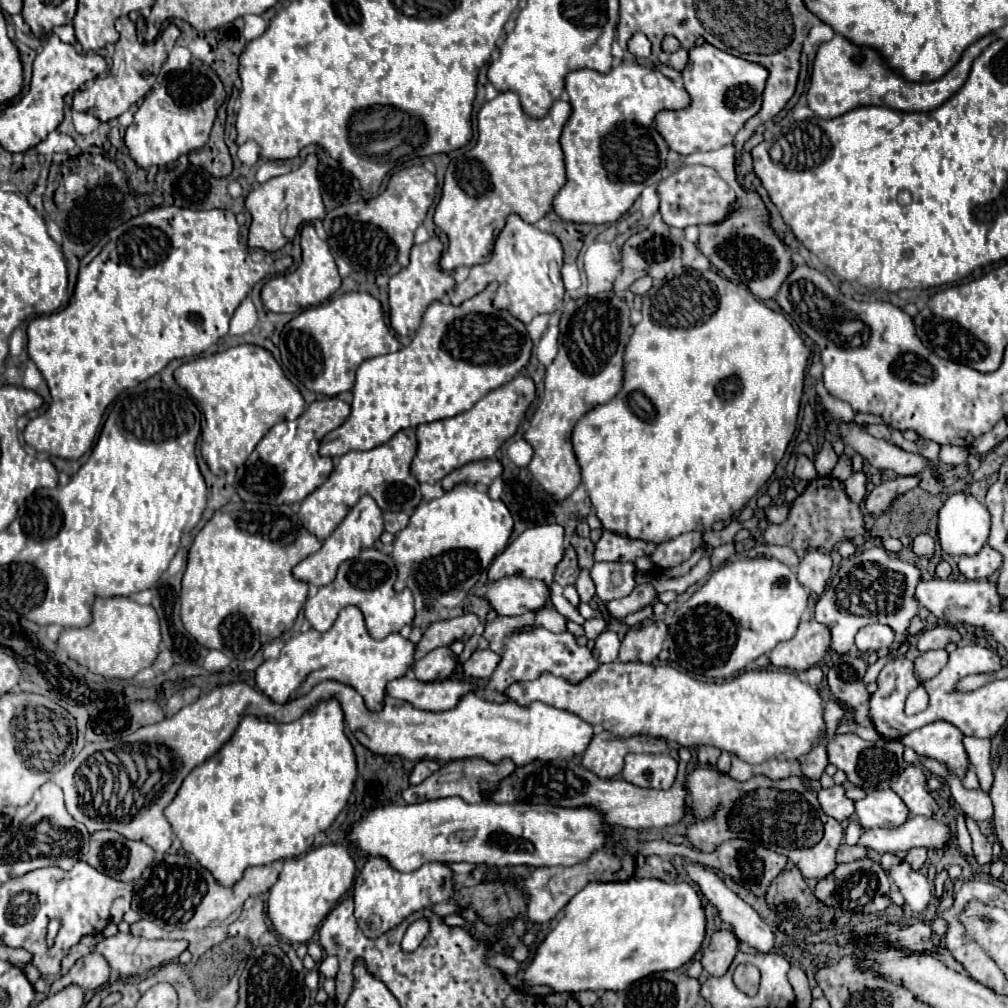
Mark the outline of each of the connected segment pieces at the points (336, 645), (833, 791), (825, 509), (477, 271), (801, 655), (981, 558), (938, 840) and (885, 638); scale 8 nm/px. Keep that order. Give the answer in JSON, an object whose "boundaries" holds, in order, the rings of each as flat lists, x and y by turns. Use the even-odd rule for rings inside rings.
{"boundaries":[[[346,607,340,611,330,631,320,633,310,629,306,633,300,633,298,637,292,637,282,647,278,659,268,659,256,669,258,689,264,691,274,703,286,703,296,691,296,695,304,695,304,691,310,691,316,683,334,679,354,687,364,697,364,703,370,711,382,711,388,681,404,677,412,669,416,645,400,633,392,633,386,639,376,641,366,631,362,619,364,617,358,607]],[[834,785,830,789,820,789,818,801,822,805,822,811,838,821,848,819,854,813,854,801,846,797,846,789,842,785]],[[818,477,810,481,804,493,800,493,794,499,786,523,766,527,764,539,766,543,772,543,772,545,788,545,796,551,798,557,804,557,808,549,830,551,842,541,852,541,856,547,862,547,872,537,868,535,864,527,860,505,850,501,850,497,844,491,844,485,832,477]],[[510,215,506,219,504,229,500,231,490,263,474,265,464,283,452,287,448,297,452,305,460,305,466,299,484,291,484,287,492,281,498,281,496,291,496,307,506,309,522,323,530,323,540,313,552,313,564,296,564,284,561,269,564,263,562,245,554,235,538,231,534,225,522,221,518,215]],[[816,619,802,621,796,635,790,641,778,643,770,651,770,661,776,667,786,667,792,671,806,671,814,667,830,649,830,629]],[[984,545,978,555,958,557,958,569,970,581,986,579,1002,567,1002,559,1004,559,1002,553,994,551,990,545]],[[912,817,896,829,868,829,862,833,858,845,870,847,878,853,906,853,914,847,942,849,952,841,952,831,946,823,934,817]],[[868,625,862,627,856,635,856,647,864,653,864,651,876,651,876,653,884,653,892,647,894,641,894,631,888,625]]]}

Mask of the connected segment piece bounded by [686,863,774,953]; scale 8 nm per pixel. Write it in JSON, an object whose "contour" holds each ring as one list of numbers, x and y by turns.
{"contour":[[688,863,688,865,686,865,686,871,688,871,688,875,692,877,692,881,700,885,704,897,718,909,722,921,726,921,728,925,732,925,736,937,738,937,742,943,748,943,748,945,756,947,756,949,762,951,762,953,772,951,772,947,774,947,774,931,770,929,770,925,766,925,766,923,760,919,760,915,758,915,746,901,742,901,734,891,730,891,730,889,724,885,724,881,722,881,712,869,702,867,702,865]]}

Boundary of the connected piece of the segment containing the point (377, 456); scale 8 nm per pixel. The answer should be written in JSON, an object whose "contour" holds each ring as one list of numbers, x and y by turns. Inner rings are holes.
{"contour":[[414,429,398,431,386,445,378,445,370,451,350,451,340,457,332,475,314,493,310,493,300,505,300,521,304,527,324,541,344,519,344,515,358,503,362,495,370,495,382,511,404,511,412,513,420,501,420,483,410,475,410,463,416,455,416,435]]}

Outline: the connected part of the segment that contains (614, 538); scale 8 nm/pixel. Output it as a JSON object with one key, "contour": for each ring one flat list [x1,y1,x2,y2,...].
{"contour":[[602,531,602,537,596,543,594,559,626,563,626,561,636,561,638,557,644,557,644,555,652,555,654,549,656,549,656,543,646,543,612,531]]}

